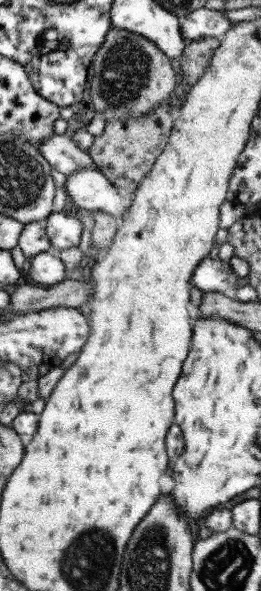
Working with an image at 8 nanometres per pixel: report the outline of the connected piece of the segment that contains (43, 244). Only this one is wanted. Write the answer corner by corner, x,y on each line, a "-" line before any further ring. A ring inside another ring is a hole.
45,219
40,221
31,221
25,223
17,239
17,245
20,247
24,262
21,269
24,273
28,272
30,258
36,254
50,251
50,240
46,236

